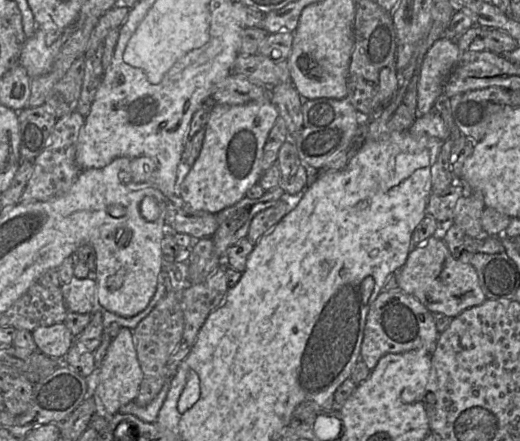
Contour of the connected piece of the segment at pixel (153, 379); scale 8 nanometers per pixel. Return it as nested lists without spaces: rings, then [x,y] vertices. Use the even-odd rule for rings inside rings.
[[[176,287],[175,290],[166,293],[147,317],[133,330],[134,345],[143,375],[138,395],[134,400],[140,407],[148,405],[160,392],[167,379],[166,363],[183,343],[184,313],[181,307],[183,288]]]

